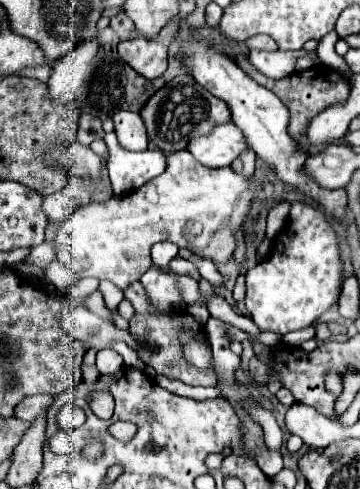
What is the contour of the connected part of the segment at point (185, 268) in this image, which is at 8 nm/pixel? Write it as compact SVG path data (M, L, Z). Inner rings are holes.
M174 257L174 259L170 261L170 269L172 269L176 275L188 275L188 277L200 281L200 273L198 273L198 269L194 267L194 263L190 263L190 261L182 259L182 257Z

